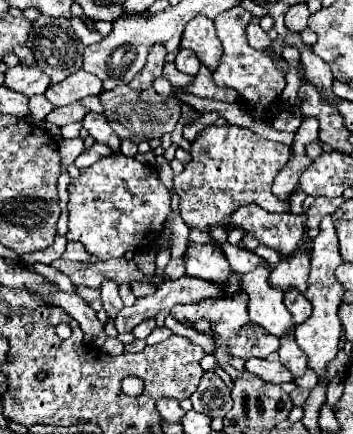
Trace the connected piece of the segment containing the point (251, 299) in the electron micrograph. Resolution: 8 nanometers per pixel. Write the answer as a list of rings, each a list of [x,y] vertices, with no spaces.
[[[256,266],[252,272],[240,276],[240,292],[248,296],[248,316],[254,324],[262,326],[266,332],[282,336],[294,330],[294,320],[288,314],[282,298],[284,292],[268,284],[272,268]]]

